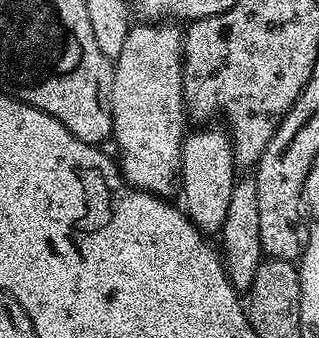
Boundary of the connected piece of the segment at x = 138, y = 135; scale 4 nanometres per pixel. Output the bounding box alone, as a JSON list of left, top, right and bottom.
[112,24,186,196]

